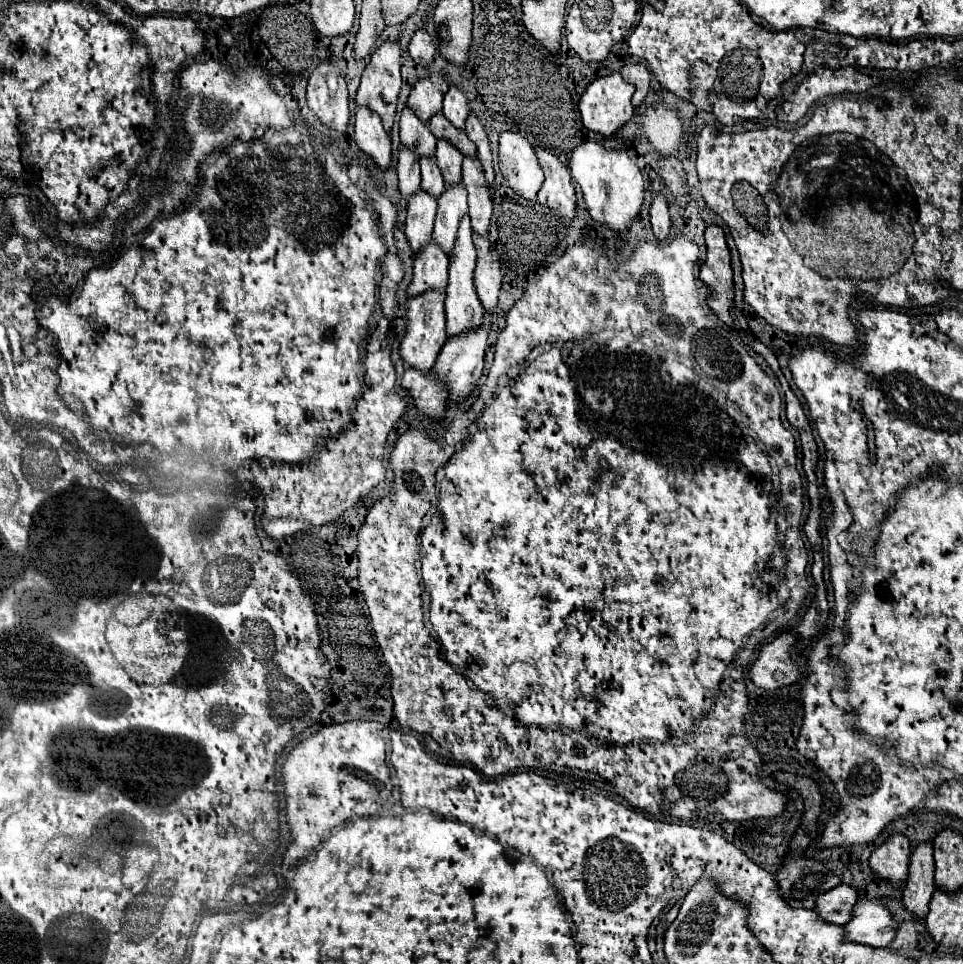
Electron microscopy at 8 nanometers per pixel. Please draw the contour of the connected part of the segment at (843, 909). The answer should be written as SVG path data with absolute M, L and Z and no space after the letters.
M842 883L828 893L824 893L816 901L816 911L824 921L836 923L836 925L846 925L848 919L852 919L852 907L858 901L860 891Z

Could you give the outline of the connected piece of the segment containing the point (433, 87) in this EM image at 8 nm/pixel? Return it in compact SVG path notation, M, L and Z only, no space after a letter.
M438 73L428 75L414 83L408 97L408 107L414 109L418 115L422 115L424 121L428 121L434 113L442 109L442 99L446 91L448 91L448 83L442 75Z

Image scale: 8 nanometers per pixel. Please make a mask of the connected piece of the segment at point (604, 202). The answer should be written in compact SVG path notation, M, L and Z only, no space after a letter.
M584 141L570 155L570 173L582 187L590 217L624 233L630 221L640 213L644 201L644 177L628 153L622 149L606 149L598 141Z

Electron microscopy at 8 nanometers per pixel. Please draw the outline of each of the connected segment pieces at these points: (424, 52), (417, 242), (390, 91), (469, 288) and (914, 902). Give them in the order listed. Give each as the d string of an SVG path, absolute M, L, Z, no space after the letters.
M418 29L414 35L412 35L412 41L408 45L408 53L410 57L420 63L420 65L428 65L432 59L434 59L434 53L436 53L436 47L434 47L434 41L430 37L430 33L426 29Z
M418 191L408 199L406 217L406 237L414 251L420 251L432 239L432 225L436 215L436 199L428 191Z
M386 41L382 47L378 47L368 59L368 65L360 77L360 87L356 93L356 105L366 105L372 111L376 111L380 115L386 131L390 131L390 127L392 127L396 101L398 101L398 93L400 93L400 85L402 85L402 77L400 77L402 55L404 55L404 49L400 47L398 41Z
M464 215L458 227L458 237L454 251L450 255L450 279L446 287L446 333L448 337L460 335L468 331L470 327L478 327L482 323L484 307L478 299L478 293L474 291L474 263L476 263L476 247L472 243L472 227L470 227L470 217Z
M926 841L926 843L920 843L910 857L908 881L904 889L906 909L916 913L918 919L922 919L928 913L928 903L934 891L936 891L936 883L934 883L932 843Z

